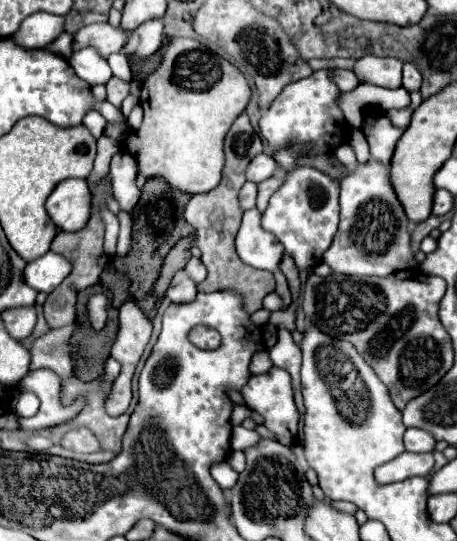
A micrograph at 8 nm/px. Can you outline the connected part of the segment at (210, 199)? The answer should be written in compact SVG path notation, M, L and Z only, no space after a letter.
M242 113L236 117L236 121L232 123L230 131L226 133L224 139L224 171L222 171L222 181L216 189L212 189L210 193L204 195L194 195L184 211L184 219L196 229L196 243L198 249L202 251L202 263L206 265L208 277L198 285L200 293L210 293L210 291L236 291L242 295L244 301L244 309L248 315L256 313L262 307L262 299L274 291L274 277L268 271L260 271L260 269L252 269L248 265L244 265L234 249L234 237L238 233L240 227L240 219L242 219L242 209L238 205L238 191L244 185L244 169L246 165L264 151L264 145L260 141L260 137L256 135L256 131L252 129L248 115Z

